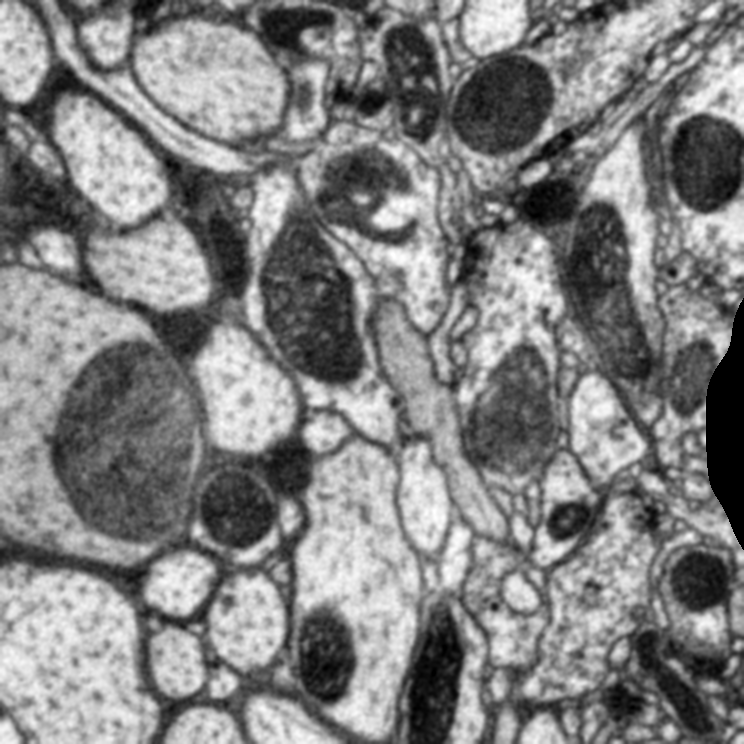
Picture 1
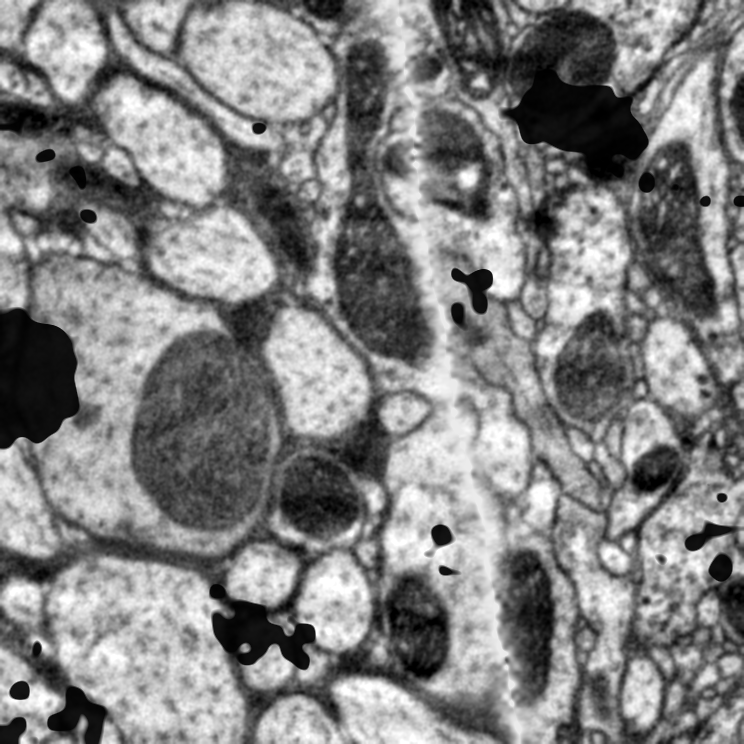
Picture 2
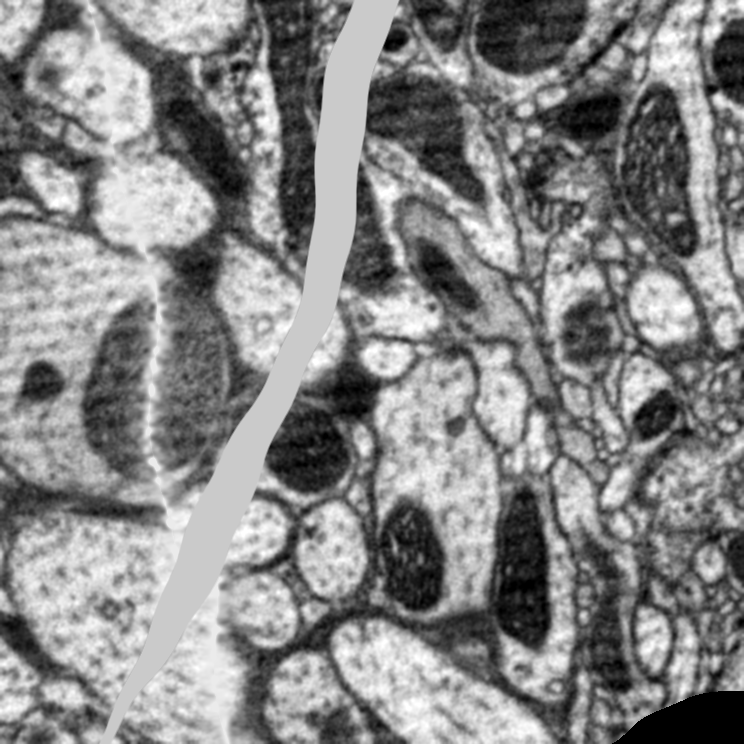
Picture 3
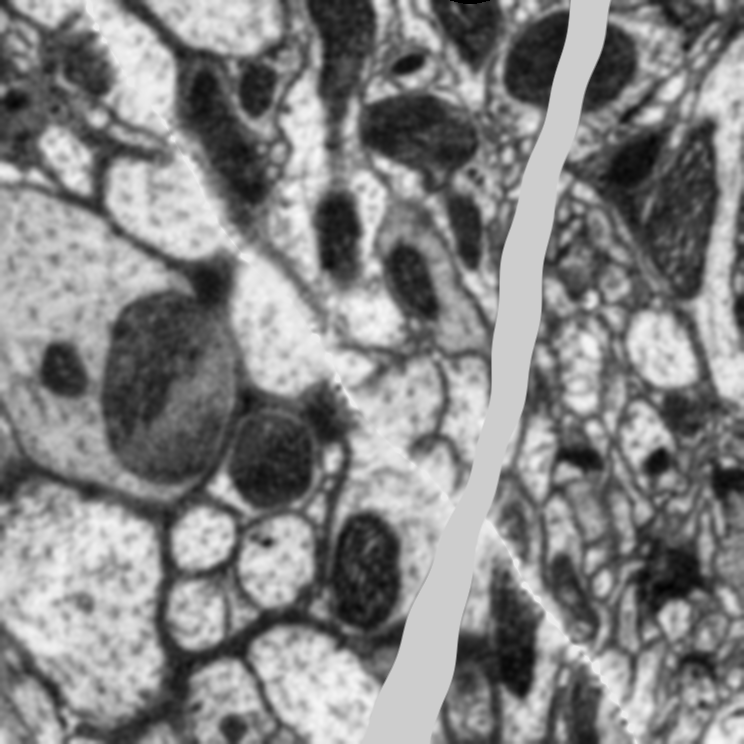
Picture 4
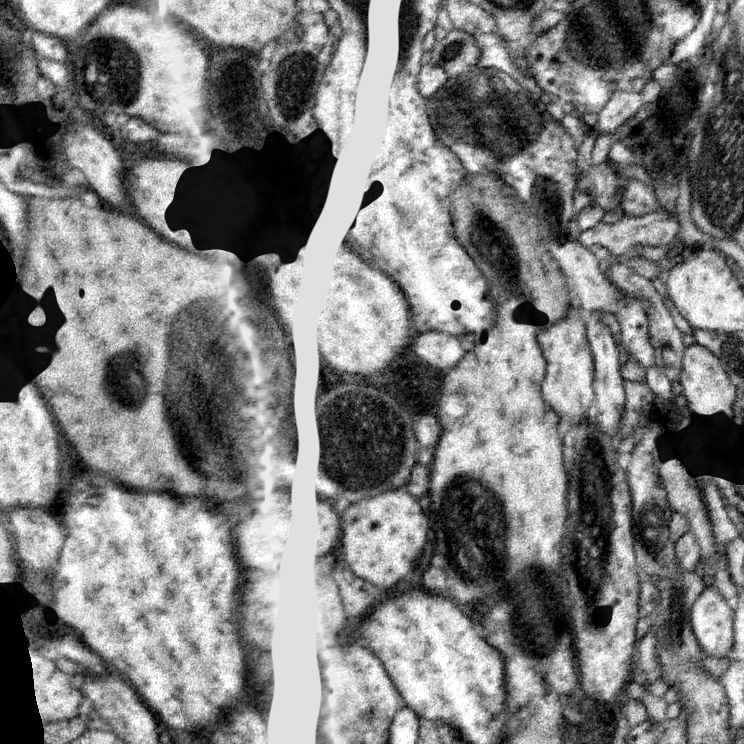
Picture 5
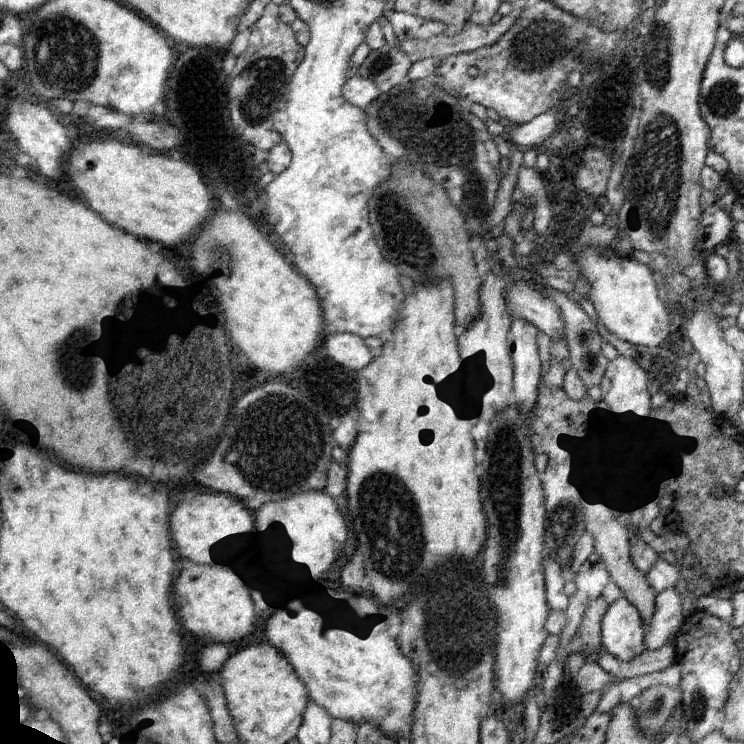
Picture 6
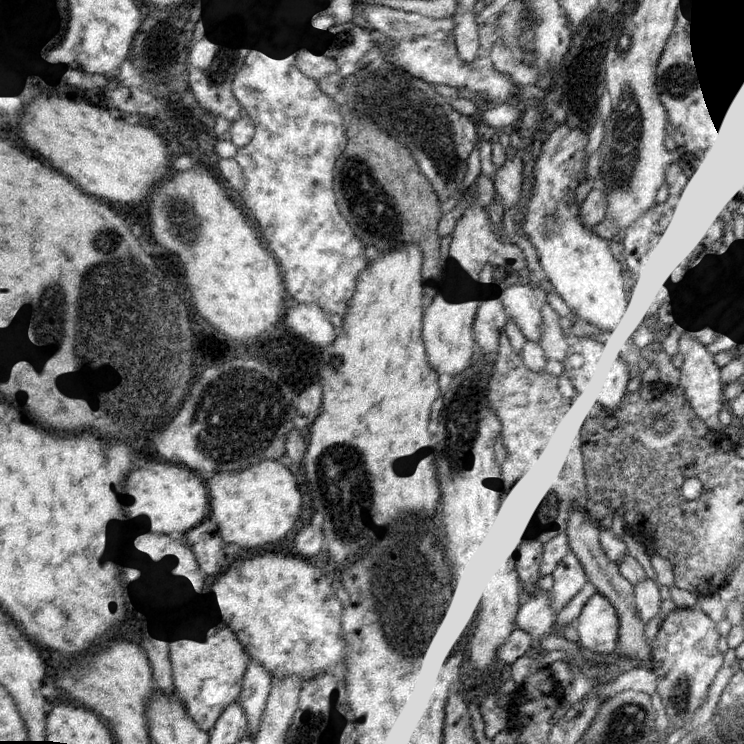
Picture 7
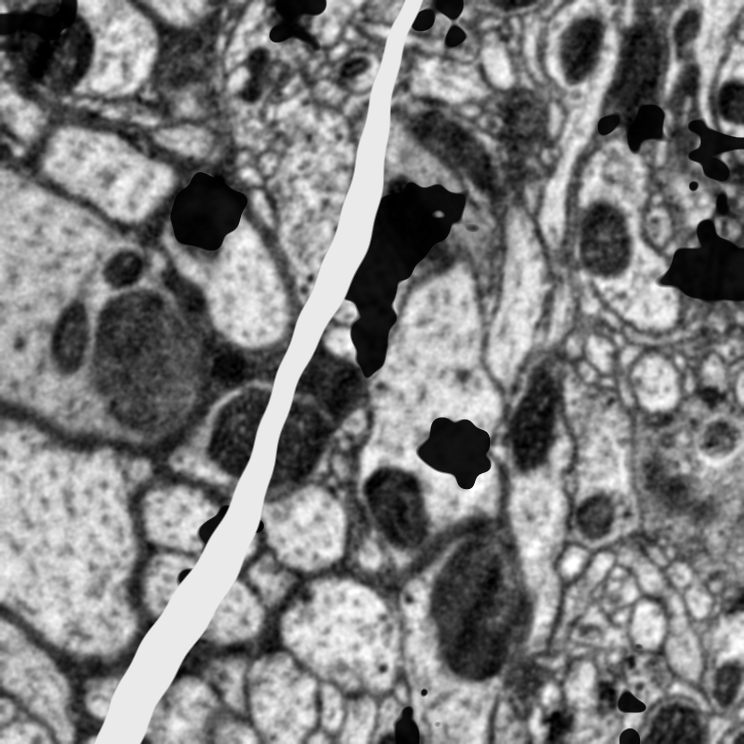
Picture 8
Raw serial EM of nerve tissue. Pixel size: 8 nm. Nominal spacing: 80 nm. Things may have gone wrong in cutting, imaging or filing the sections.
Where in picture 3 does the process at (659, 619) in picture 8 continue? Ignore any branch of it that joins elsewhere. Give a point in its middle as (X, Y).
(653, 630)

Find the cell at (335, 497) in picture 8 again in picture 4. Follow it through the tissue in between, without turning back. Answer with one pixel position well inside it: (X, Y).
(277, 558)

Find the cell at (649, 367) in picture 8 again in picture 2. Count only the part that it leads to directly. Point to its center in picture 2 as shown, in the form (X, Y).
(654, 455)

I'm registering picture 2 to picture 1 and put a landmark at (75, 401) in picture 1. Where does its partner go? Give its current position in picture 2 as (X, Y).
(156, 401)

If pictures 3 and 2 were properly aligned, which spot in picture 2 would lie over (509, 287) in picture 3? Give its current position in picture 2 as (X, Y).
(513, 321)

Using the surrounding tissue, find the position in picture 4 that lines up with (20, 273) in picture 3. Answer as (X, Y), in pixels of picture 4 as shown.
(35, 254)

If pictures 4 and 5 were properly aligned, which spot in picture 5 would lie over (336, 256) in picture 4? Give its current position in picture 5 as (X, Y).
(420, 246)

